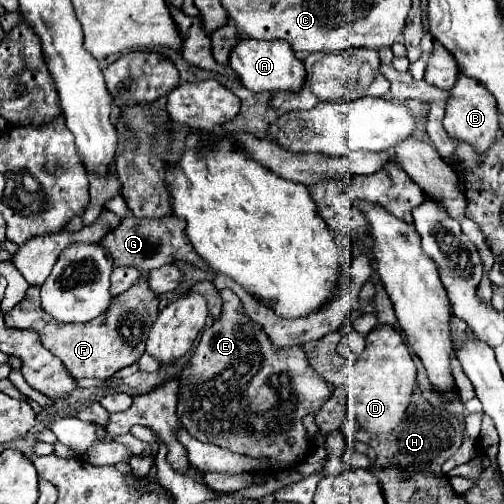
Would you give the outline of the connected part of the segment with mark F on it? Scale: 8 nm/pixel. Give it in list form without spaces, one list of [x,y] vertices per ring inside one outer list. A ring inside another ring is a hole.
[[[143,274],[143,280],[137,286],[129,288],[119,298],[115,298],[111,308],[103,316],[87,324],[59,322],[51,318],[47,312],[43,312],[39,304],[39,286],[27,288],[25,298],[5,314],[5,324],[9,328],[35,330],[41,336],[41,344],[63,362],[74,379],[107,379],[117,370],[141,358],[141,354],[145,352],[147,332],[157,314],[159,314],[159,300],[147,288],[147,274]]]

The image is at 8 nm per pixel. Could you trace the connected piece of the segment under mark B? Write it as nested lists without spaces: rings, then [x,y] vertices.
[[[459,74],[455,86],[449,90],[443,126],[455,138],[467,140],[469,144],[475,144],[477,148],[487,148],[487,144],[491,144],[495,140],[497,130],[499,130],[497,102],[481,82],[477,82],[475,78],[467,78],[467,76]]]

